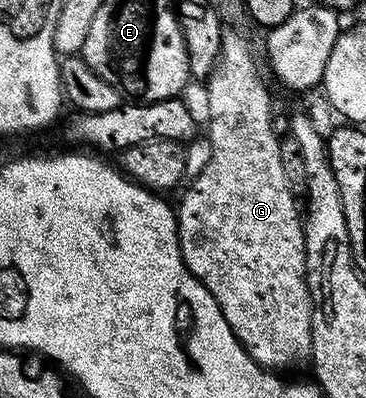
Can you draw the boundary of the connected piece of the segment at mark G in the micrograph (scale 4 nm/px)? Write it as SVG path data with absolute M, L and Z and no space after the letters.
M224 32L223 42L219 47L219 60L215 62L215 68L211 76L205 82L207 88L207 109L211 112L211 122L207 125L205 136L212 143L212 153L209 155L209 163L196 177L190 178L187 190L182 190L183 198L177 204L177 224L179 227L179 250L183 261L187 264L187 270L195 276L203 286L213 295L215 302L221 307L233 335L243 345L243 349L249 356L262 367L272 371L284 371L294 365L306 366L311 360L311 292L307 286L307 272L305 272L305 239L303 238L303 222L301 209L295 206L296 194L291 192L289 179L285 179L285 167L281 167L281 151L279 150L280 134L275 134L275 125L271 122L271 93L255 66L255 57L247 46L247 41L239 33Z

